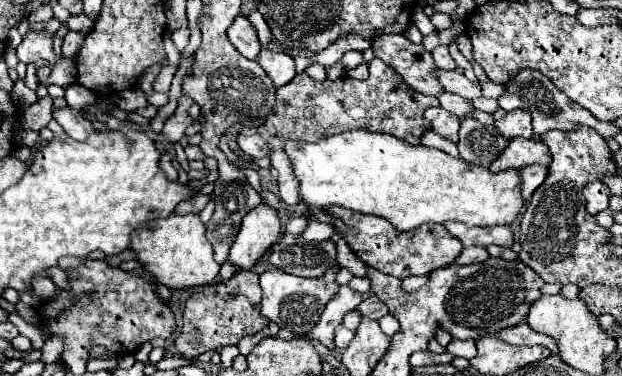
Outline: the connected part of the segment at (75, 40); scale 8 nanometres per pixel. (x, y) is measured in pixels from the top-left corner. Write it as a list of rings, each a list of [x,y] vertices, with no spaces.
[[[69,31],[63,39],[63,47],[61,47],[61,55],[77,55],[77,51],[81,49],[81,43],[85,39],[85,33],[77,33],[77,31]]]

